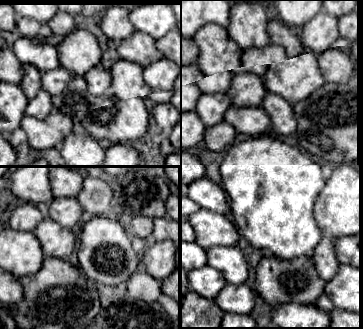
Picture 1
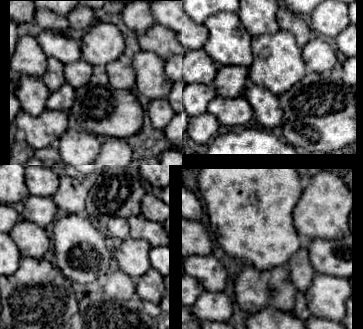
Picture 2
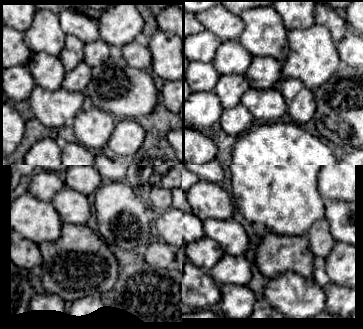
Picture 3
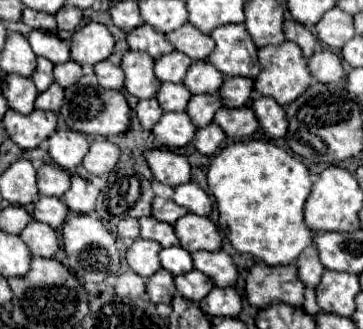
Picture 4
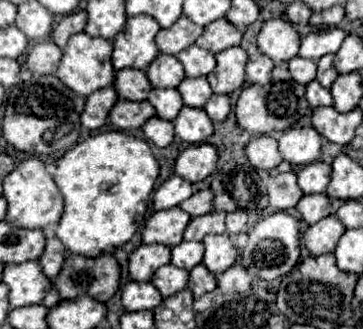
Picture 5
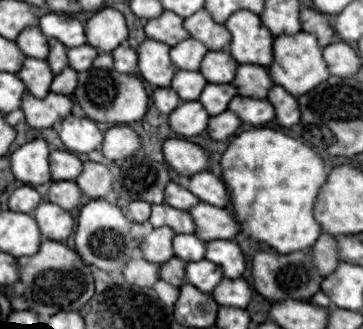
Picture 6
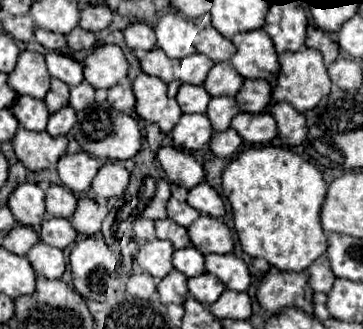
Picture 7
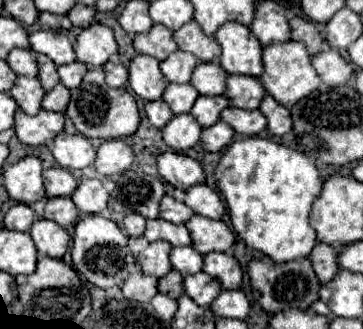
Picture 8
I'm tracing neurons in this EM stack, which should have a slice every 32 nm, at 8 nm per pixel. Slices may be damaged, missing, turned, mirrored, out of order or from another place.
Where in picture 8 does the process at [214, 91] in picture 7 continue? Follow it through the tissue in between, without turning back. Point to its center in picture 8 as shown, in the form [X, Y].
[208, 79]

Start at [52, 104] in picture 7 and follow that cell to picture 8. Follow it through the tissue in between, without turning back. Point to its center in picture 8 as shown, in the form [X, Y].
[49, 77]

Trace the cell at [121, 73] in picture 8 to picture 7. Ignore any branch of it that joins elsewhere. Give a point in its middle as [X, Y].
[123, 98]

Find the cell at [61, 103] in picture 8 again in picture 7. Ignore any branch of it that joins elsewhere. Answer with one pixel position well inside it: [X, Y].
[60, 124]

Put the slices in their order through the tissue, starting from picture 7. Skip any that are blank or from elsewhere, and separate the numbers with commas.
7, 3, 4, 2, 5, 1, 6, 8

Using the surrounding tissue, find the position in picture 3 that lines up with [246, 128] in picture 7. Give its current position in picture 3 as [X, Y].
[254, 105]

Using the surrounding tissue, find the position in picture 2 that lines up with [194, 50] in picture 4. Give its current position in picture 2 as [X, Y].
[187, 39]

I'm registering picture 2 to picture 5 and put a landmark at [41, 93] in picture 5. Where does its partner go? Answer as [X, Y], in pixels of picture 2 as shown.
[322, 91]

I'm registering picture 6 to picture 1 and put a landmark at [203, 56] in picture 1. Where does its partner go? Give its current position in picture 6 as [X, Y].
[234, 42]

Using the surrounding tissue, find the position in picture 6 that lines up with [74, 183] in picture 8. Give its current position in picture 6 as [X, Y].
[81, 167]

